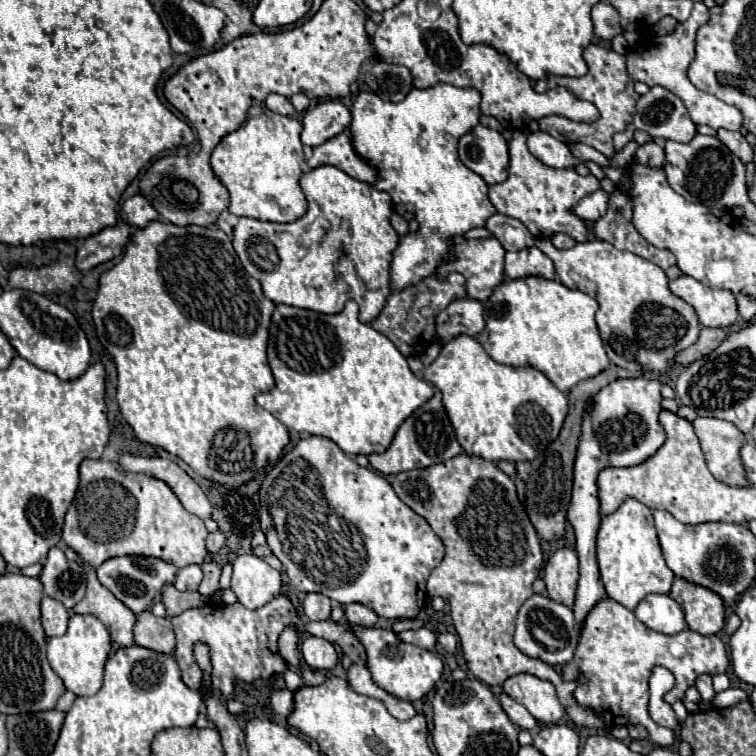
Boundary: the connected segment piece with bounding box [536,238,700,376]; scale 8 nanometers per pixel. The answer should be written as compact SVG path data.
M538 238L536 246L548 256L552 258L554 266L556 266L556 274L558 280L572 290L582 290L588 296L592 296L594 300L598 300L600 308L596 312L596 324L606 348L608 358L626 370L640 370L646 368L650 370L654 376L658 374L666 374L668 372L668 364L670 360L682 352L684 348L688 348L690 344L694 344L698 340L698 332L700 332L700 322L698 316L694 312L692 306L688 306L682 298L674 296L668 288L668 278L664 274L664 270L656 264L652 264L646 258L640 258L632 252L622 252L616 250L614 246L610 246L610 242L604 240L588 240L584 244L576 244L570 250L556 250L552 246L552 242L548 238Z

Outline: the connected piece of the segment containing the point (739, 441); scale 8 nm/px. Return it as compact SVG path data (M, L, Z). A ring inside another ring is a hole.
M696 418L692 424L712 476L726 486L748 486L750 482L740 460L740 448L746 442L746 434L732 422L718 418Z

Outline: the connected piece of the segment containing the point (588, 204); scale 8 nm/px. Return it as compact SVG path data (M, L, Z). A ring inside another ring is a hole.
M596 190L594 194L580 200L580 204L574 208L574 212L586 222L594 222L594 220L602 218L602 214L606 214L606 210L608 210L606 198L608 198L606 190Z

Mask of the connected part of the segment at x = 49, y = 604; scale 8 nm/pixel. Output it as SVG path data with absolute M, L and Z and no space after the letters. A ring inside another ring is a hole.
M44 596L40 602L40 612L42 612L42 628L48 638L62 636L66 632L68 610L58 600Z

